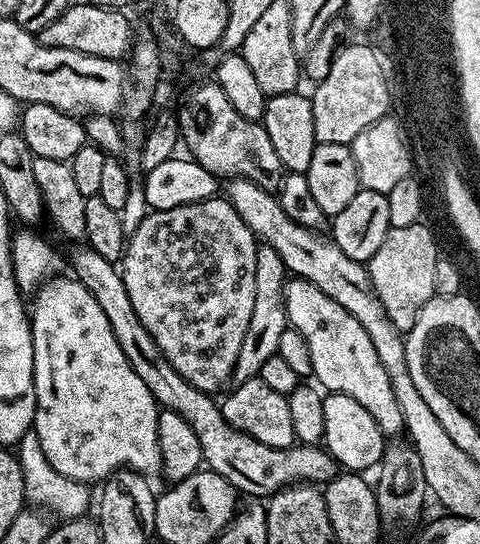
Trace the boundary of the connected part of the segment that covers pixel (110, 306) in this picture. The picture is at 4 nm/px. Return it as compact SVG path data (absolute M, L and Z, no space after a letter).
M85 243L79 245L79 249L71 251L70 257L68 253L68 265L69 268L70 265L74 268L72 270L74 280L80 282L84 287L88 287L88 291L92 291L92 299L96 299L96 303L100 303L100 311L104 311L104 315L108 315L108 323L112 326L112 335L116 335L116 343L120 343L120 351L124 351L124 359L128 359L132 371L136 371L136 375L140 375L144 387L148 387L148 391L152 391L154 400L162 409L176 411L176 415L180 415L180 419L184 419L184 423L188 423L192 427L192 431L196 431L196 439L200 439L200 451L205 468L228 479L228 483L234 490L242 495L247 493L245 496L250 499L269 499L274 493L280 492L289 485L325 483L335 477L336 462L325 448L295 443L289 449L273 449L252 439L247 433L234 429L227 423L222 417L221 404L217 400L214 402L215 398L211 394L192 387L188 383L188 379L184 379L184 375L177 373L172 367L172 363L168 363L168 359L164 359L159 353L152 335L148 335L144 323L140 323L136 310L132 308L132 299L128 299L128 287L124 287L124 279L119 266L115 262L96 255L96 251L92 251L89 245Z

